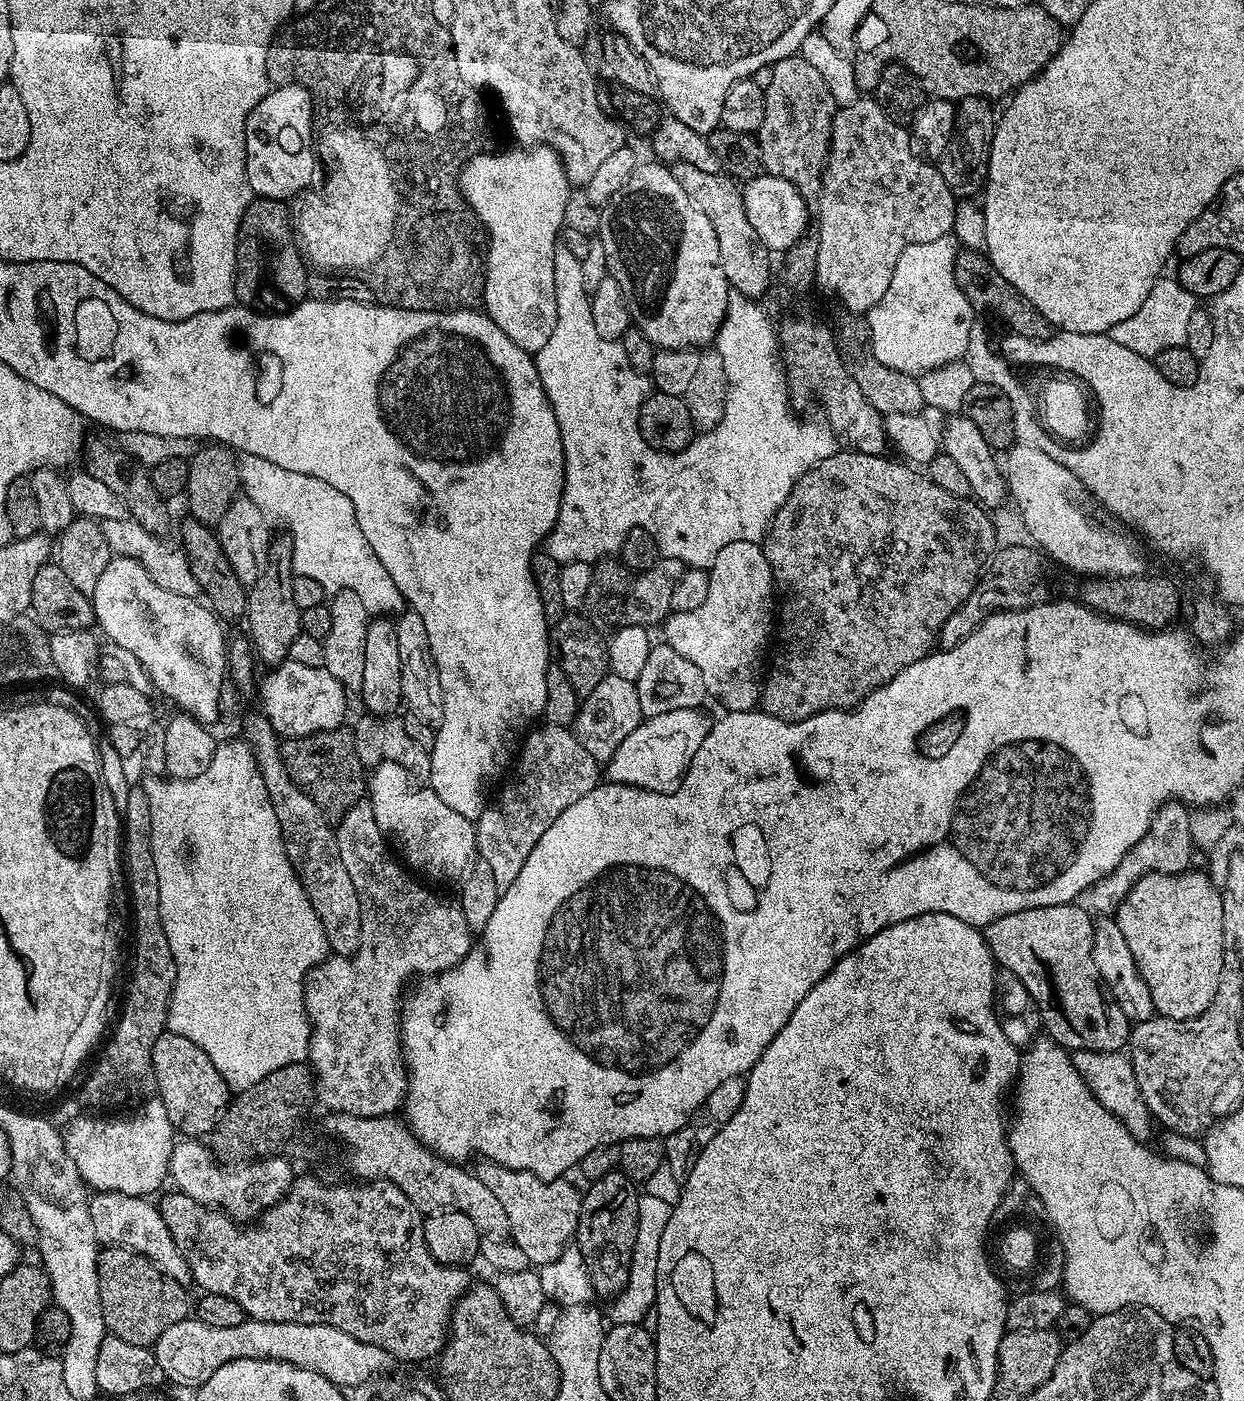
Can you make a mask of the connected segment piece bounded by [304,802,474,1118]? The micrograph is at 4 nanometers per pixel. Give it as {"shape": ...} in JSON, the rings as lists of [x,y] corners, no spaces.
{"shape":[[[361,802],[353,806],[338,821],[334,831],[338,854],[342,854],[342,862],[358,894],[362,938],[353,956],[329,955],[321,964],[314,965],[304,980],[304,1008],[308,1012],[308,1021],[312,1023],[307,1063],[316,1082],[315,1095],[329,1108],[329,1113],[362,1118],[391,1116],[403,1105],[408,1094],[408,1069],[402,1055],[398,1027],[398,1013],[402,1008],[402,997],[409,987],[408,979],[455,968],[473,951],[474,934],[466,926],[459,903],[452,901],[451,904],[435,896],[426,885],[415,880],[417,877],[395,855],[392,857],[388,853],[389,841],[374,818],[371,804]]]}

